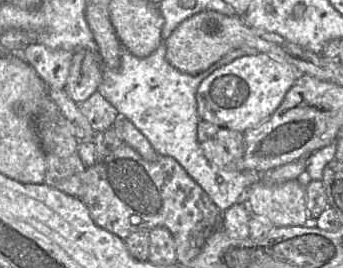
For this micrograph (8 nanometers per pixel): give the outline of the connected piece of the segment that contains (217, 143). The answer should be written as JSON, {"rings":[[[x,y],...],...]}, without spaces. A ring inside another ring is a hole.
{"rings":[[[200,121],[199,145],[207,160],[227,172],[250,172],[244,169],[244,133]]]}

